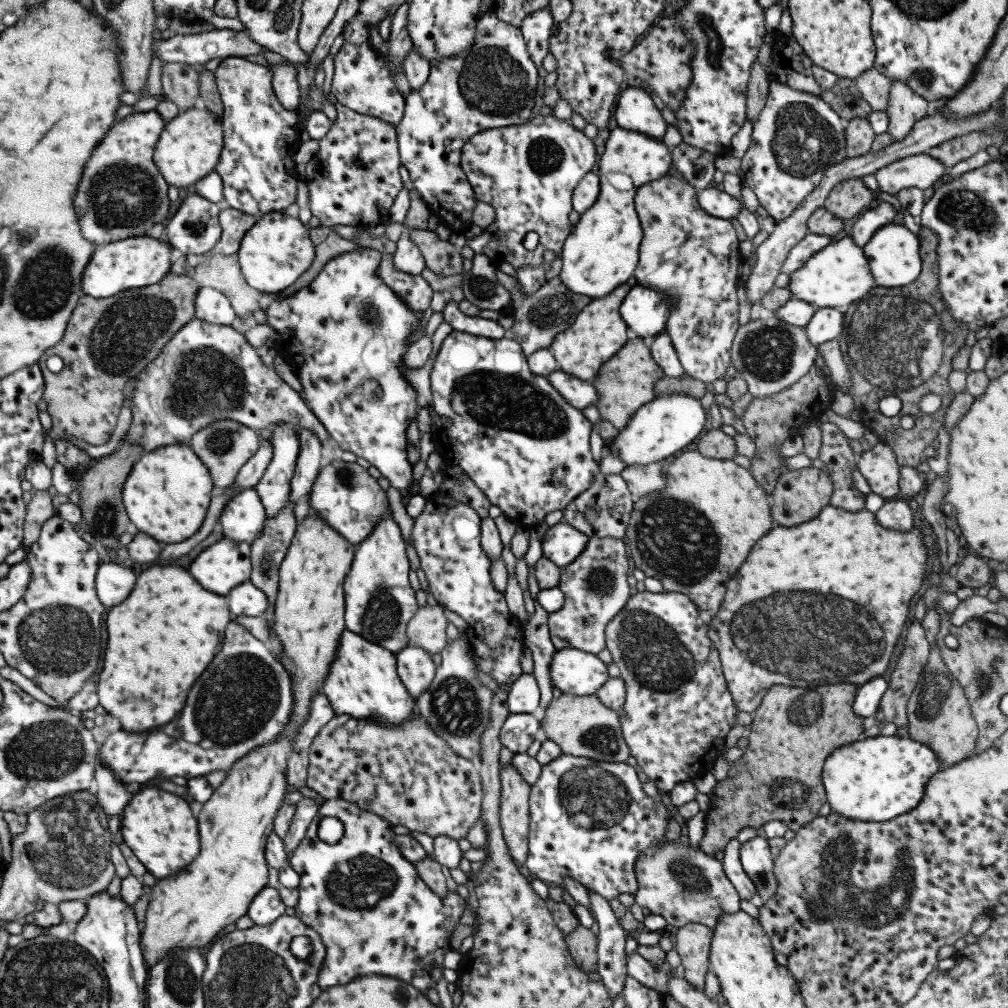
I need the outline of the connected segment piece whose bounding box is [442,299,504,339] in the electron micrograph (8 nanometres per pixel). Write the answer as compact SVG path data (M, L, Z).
M447 299L442 309L443 321L448 322L451 330L472 335L499 339L504 336L504 330L494 320L481 319L478 316L465 316L458 309L458 302Z

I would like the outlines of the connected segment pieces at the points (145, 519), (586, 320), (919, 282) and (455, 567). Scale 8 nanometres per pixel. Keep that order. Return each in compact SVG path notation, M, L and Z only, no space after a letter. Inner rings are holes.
M161 445L143 456L131 466L131 472L123 484L121 500L123 508L141 532L157 542L183 542L193 536L203 522L209 506L212 480L203 462L191 452L187 445Z
M627 283L616 286L604 297L591 299L577 314L575 320L563 332L557 333L548 349L557 362L557 368L582 381L593 380L597 368L626 343L627 327L619 314L621 301L630 287Z
M919 225L919 254L921 272L919 276L903 288L871 287L871 290L856 301L850 302L843 315L842 331L839 333L838 344L844 362L848 365L850 387L848 395L852 398L854 410L859 415L863 427L873 430L879 442L889 446L896 458L898 466L918 468L921 459L929 451L931 441L937 436L937 429L942 426L945 413L955 393L947 385L947 374L951 372L951 357L964 344L967 329L973 326L955 320L946 309L937 288L936 236ZM937 393L941 397L941 406L935 413L925 416L919 411L919 400L924 394ZM887 395L897 396L901 400L901 410L892 417L882 416L878 410L878 401ZM908 414L914 418L912 429L899 427L899 418Z
M444 493L427 496L424 508L414 518L410 542L419 558L419 566L428 582L428 590L442 609L455 613L467 623L464 640L471 647L475 667L495 681L497 686L509 688L523 672L519 655L523 648L522 624L509 612L501 592L492 587L489 567L491 562L480 545L480 518L470 506Z

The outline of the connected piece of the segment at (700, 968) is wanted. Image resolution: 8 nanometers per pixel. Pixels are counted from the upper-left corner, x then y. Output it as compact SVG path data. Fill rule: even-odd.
M687 923L676 929L674 951L680 956L682 978L702 990L709 969L709 951L712 930L709 927Z

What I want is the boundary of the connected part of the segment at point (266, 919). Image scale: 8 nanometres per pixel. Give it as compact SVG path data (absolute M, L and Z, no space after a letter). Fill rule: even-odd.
M265 887L249 903L246 915L254 925L265 926L283 915L285 906L276 888Z

